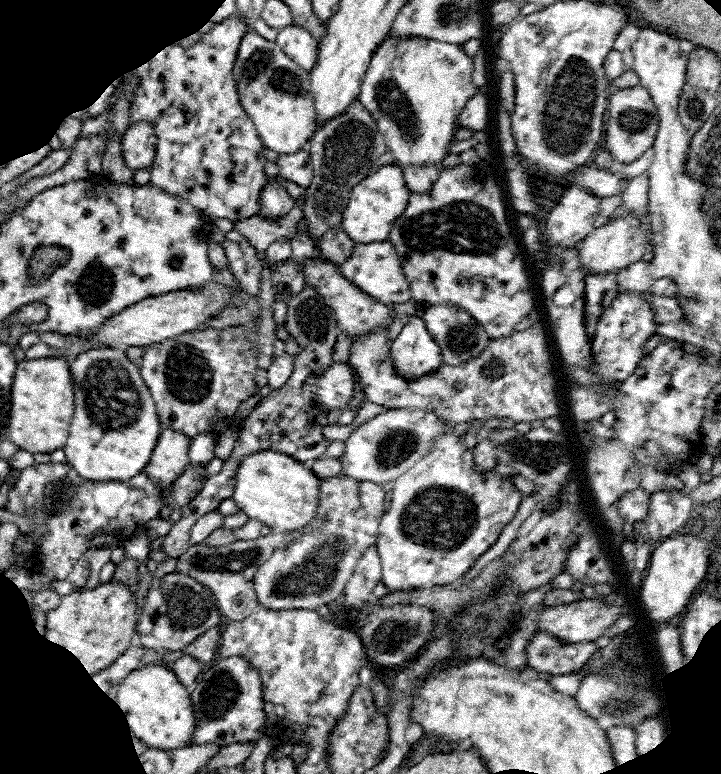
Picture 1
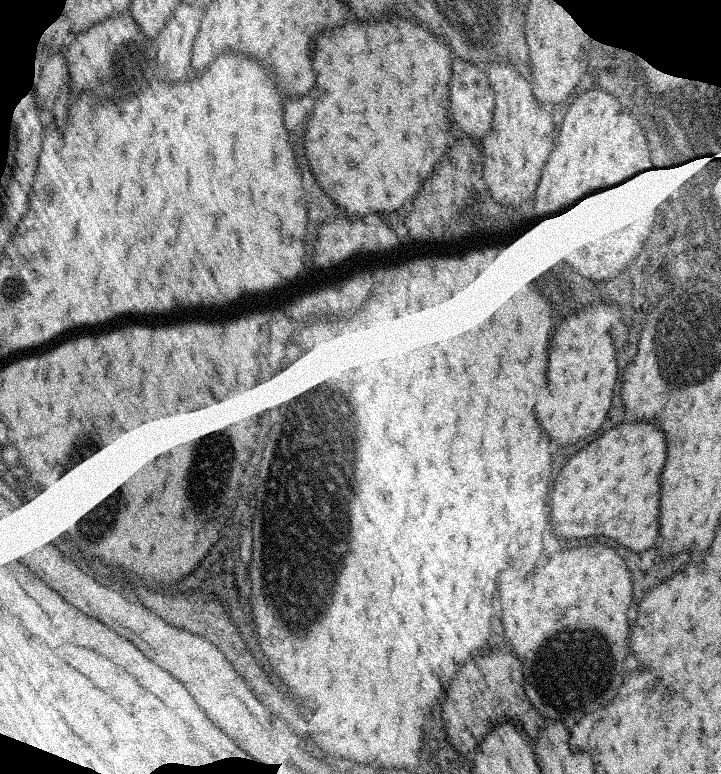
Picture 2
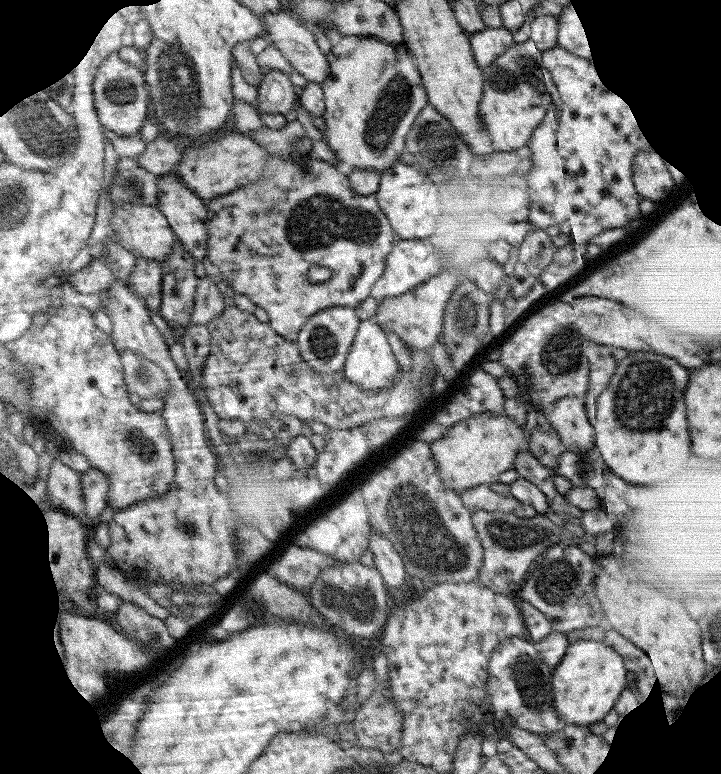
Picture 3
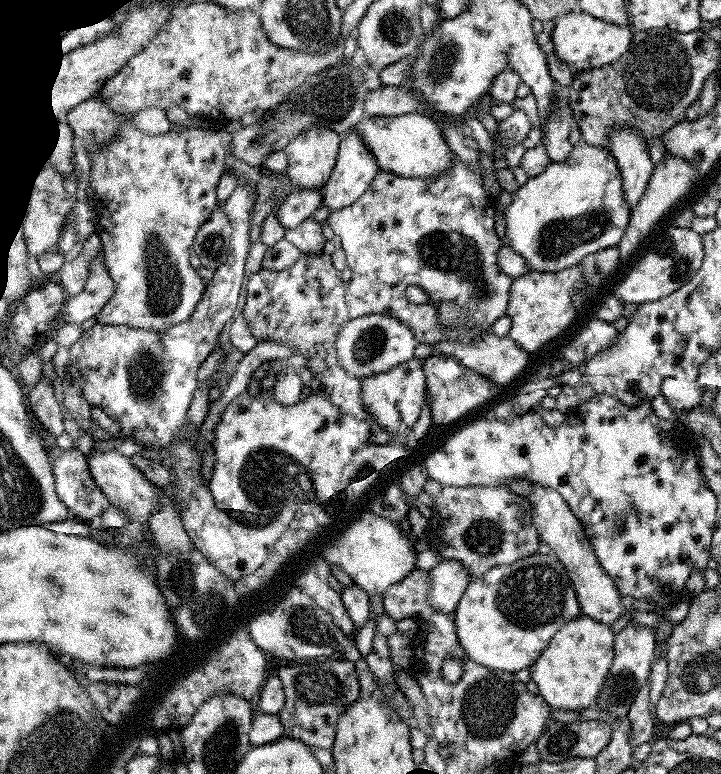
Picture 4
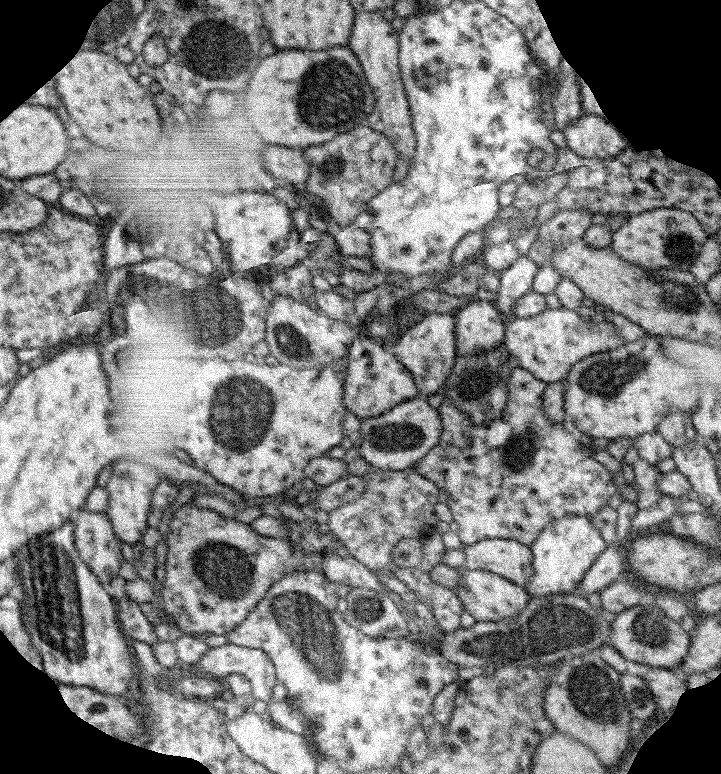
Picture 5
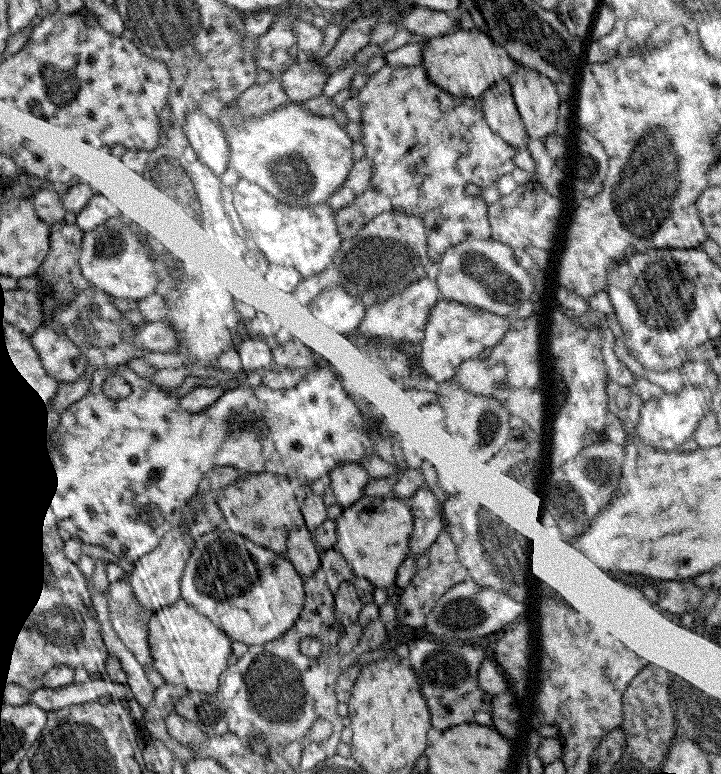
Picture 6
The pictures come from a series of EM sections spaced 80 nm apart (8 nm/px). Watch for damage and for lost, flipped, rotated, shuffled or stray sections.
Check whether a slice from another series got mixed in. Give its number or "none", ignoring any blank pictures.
2

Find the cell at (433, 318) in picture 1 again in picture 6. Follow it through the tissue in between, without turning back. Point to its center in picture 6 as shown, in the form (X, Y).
(482, 274)

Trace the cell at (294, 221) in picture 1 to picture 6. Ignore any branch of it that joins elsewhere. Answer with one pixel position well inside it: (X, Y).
(388, 256)

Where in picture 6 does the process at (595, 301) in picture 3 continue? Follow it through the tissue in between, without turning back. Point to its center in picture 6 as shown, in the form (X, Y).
(155, 582)

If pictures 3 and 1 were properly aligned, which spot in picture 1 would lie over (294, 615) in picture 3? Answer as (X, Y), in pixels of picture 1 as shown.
(456, 644)

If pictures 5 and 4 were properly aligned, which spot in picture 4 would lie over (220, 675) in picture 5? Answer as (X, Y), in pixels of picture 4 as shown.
(64, 301)

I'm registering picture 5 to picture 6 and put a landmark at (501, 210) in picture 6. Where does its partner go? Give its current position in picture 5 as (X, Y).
(431, 491)

